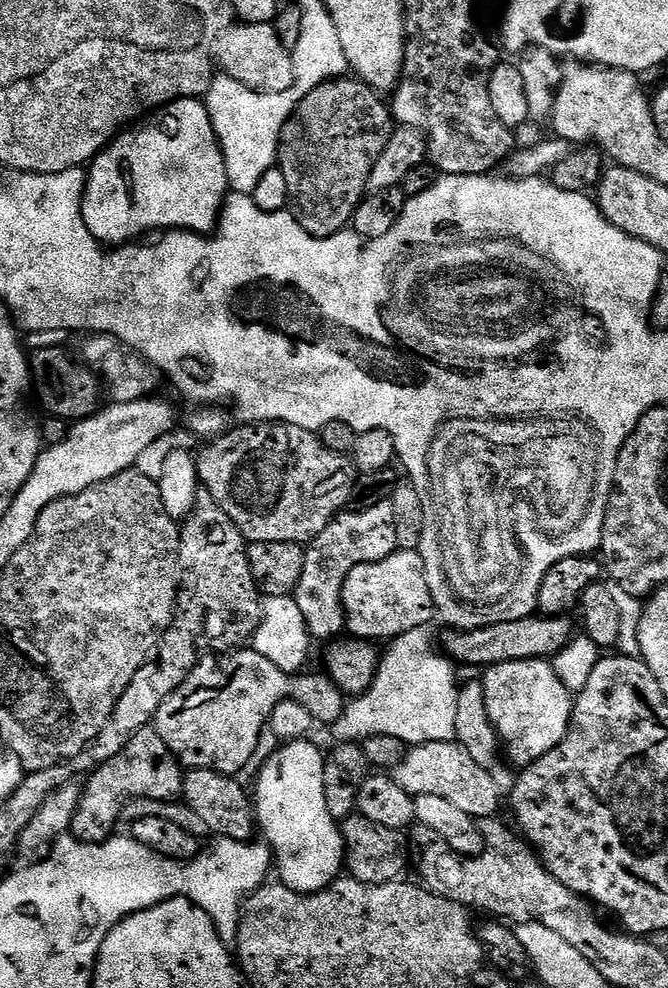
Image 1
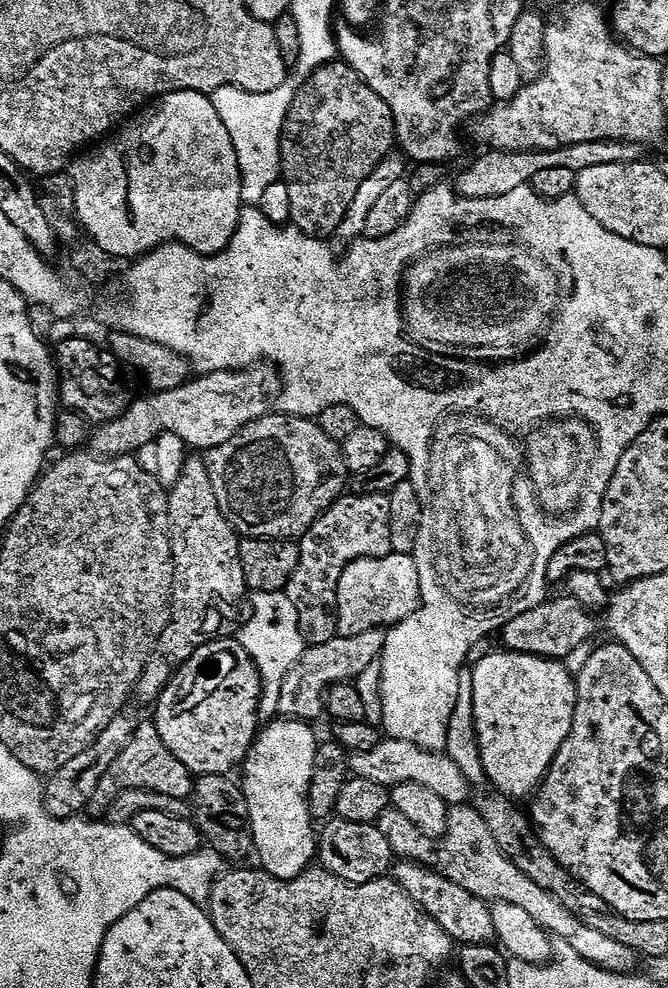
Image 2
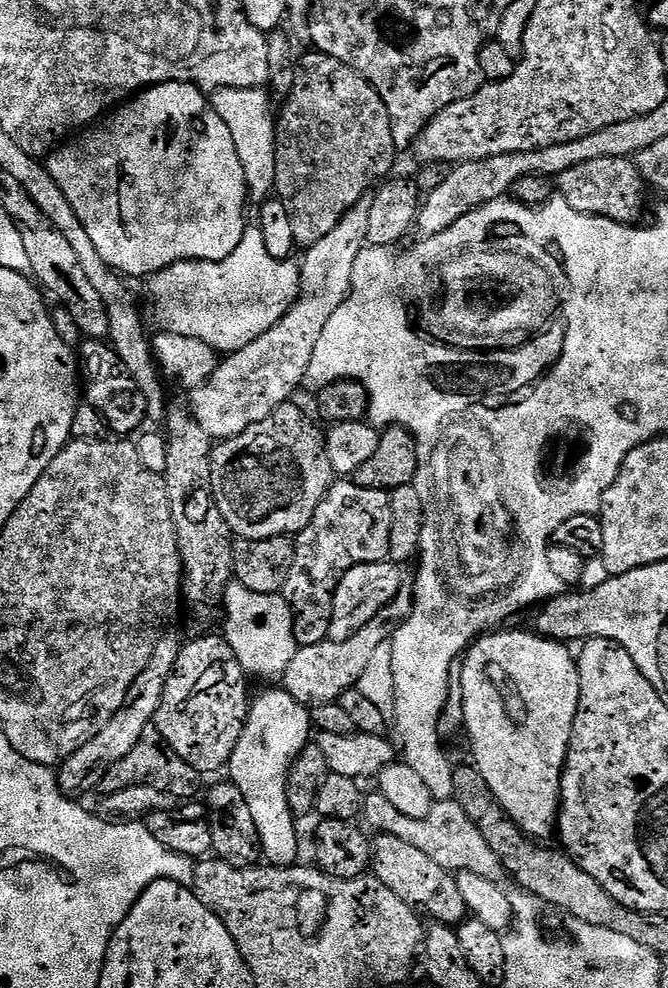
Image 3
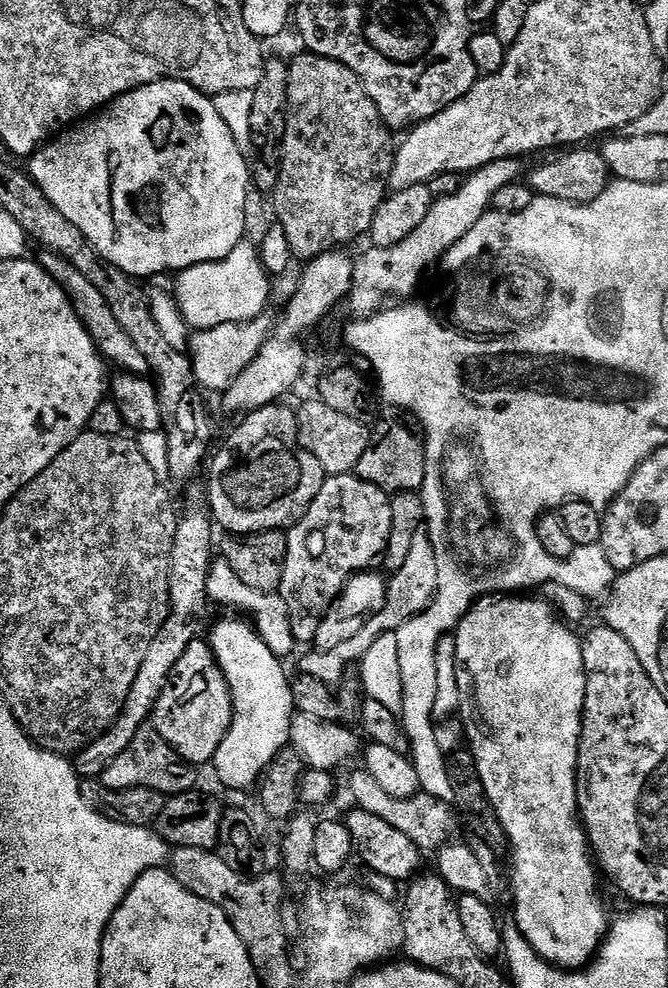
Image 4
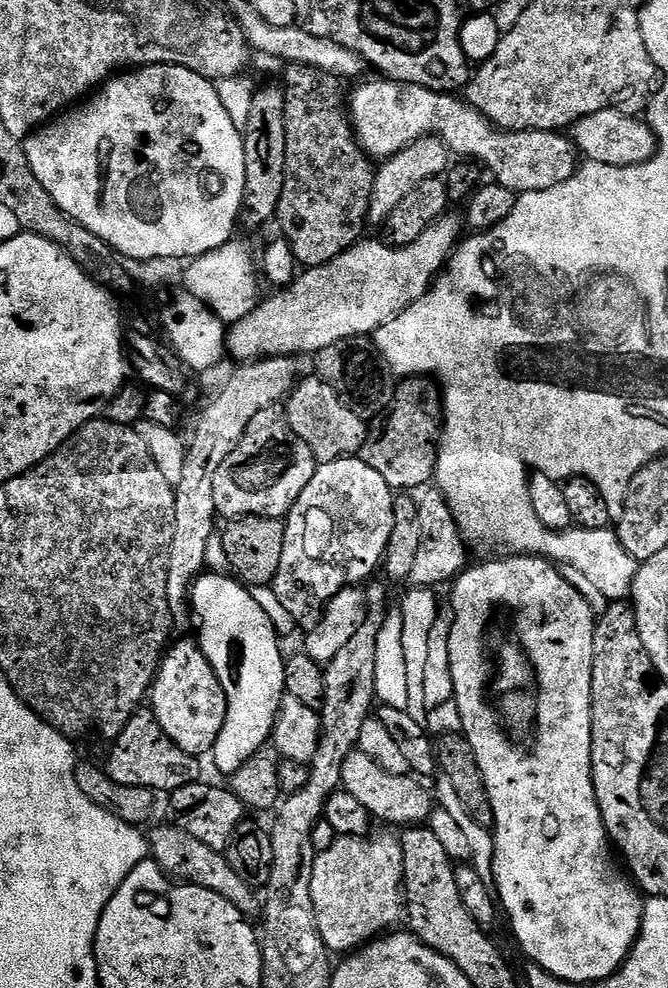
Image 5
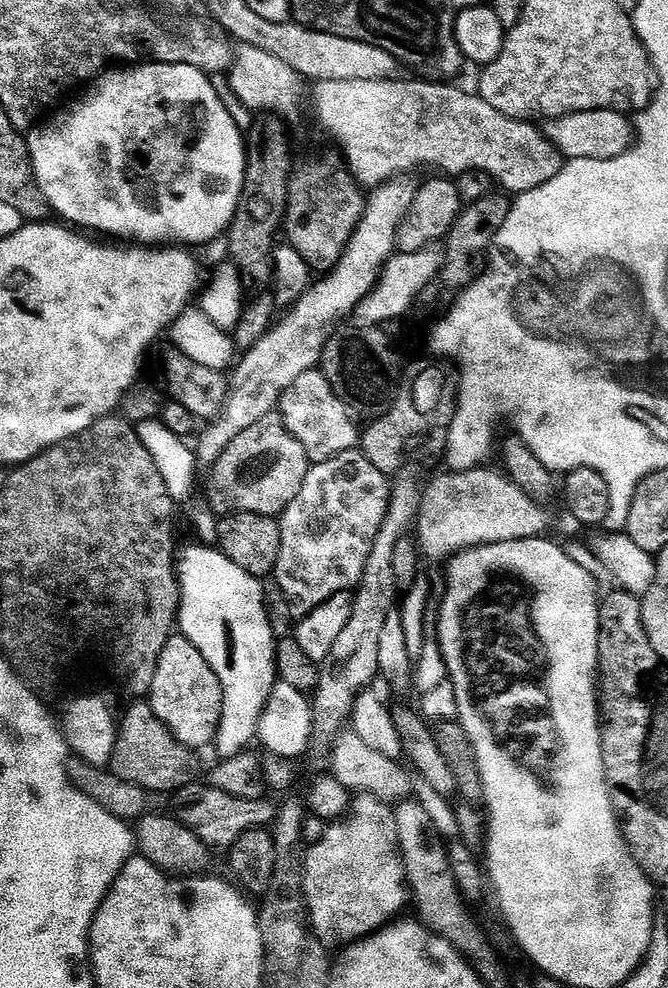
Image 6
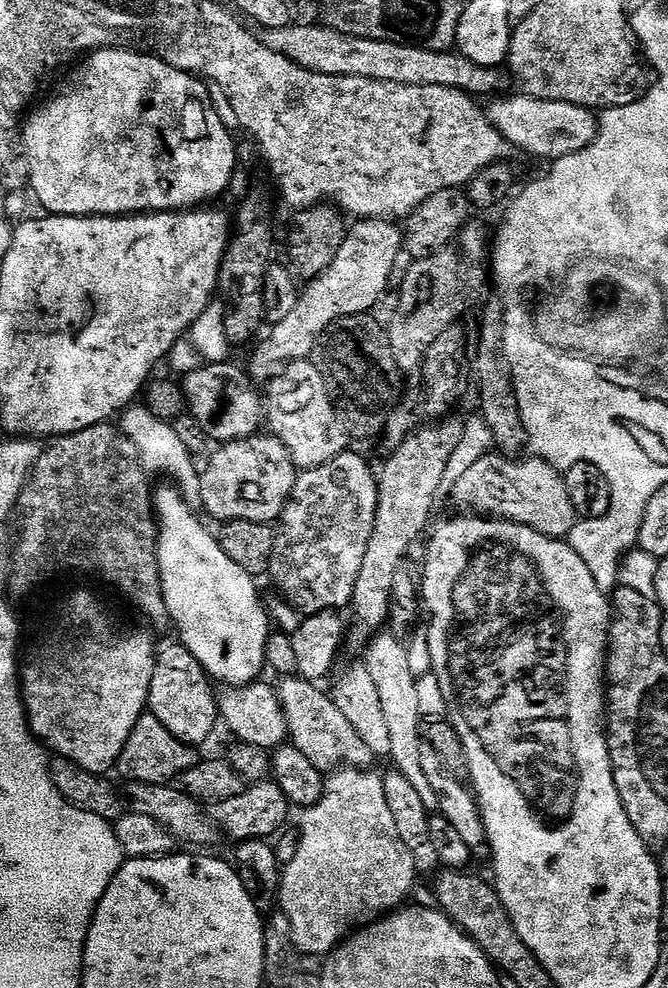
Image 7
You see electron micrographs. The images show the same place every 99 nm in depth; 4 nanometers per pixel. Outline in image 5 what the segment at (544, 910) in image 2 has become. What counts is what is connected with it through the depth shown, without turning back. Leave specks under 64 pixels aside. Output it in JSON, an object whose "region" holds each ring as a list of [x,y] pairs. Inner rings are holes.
{"region":[[[355,751],[346,758],[342,766],[343,791],[354,794],[358,802],[368,811],[369,817],[385,820],[385,825],[404,824],[403,826],[420,826],[431,817],[434,811],[430,792],[423,788],[421,781],[416,778],[408,780],[404,776],[391,776],[373,763],[372,759],[362,751]]]}

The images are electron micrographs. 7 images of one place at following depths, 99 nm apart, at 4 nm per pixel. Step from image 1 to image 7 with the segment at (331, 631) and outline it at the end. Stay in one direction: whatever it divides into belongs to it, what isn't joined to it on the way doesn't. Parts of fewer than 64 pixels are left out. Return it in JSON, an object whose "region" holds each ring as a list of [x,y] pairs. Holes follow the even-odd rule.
{"region":[[[346,450],[317,468],[301,471],[288,505],[280,513],[276,528],[276,541],[272,555],[270,577],[281,588],[283,599],[294,605],[302,614],[331,612],[347,609],[352,603],[354,582],[362,570],[362,557],[370,546],[370,534],[374,534],[374,518],[378,514],[377,473],[353,450]]]}

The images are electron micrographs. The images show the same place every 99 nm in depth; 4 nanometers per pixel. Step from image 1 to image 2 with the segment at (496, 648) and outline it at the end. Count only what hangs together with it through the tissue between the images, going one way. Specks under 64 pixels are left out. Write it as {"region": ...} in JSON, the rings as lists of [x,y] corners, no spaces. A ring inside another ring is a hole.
{"region":[[[567,594],[556,596],[553,600],[548,599],[544,598],[540,603],[533,604],[531,608],[518,614],[518,618],[507,618],[502,628],[503,647],[507,651],[564,662],[570,654],[574,654],[574,650],[589,643],[588,639],[596,632],[596,624],[592,621],[593,613]]]}

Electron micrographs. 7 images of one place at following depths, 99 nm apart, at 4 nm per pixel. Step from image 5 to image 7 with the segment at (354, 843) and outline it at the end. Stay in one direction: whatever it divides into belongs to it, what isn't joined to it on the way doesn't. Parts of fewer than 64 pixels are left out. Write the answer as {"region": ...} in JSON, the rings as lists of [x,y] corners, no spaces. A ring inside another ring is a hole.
{"region":[[[343,767],[325,779],[320,801],[303,809],[298,850],[292,861],[283,865],[278,904],[290,922],[292,940],[301,953],[309,957],[327,957],[349,934],[399,909],[416,884],[418,869],[412,852],[406,842],[402,842],[398,822],[394,822],[394,814],[390,814],[383,779],[374,773],[362,768]]]}

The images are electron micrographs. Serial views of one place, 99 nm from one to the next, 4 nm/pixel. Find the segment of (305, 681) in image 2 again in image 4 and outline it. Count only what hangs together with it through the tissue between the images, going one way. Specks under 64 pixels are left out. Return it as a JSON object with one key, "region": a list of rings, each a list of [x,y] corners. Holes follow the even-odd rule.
{"region":[[[422,530],[414,534],[411,549],[406,557],[406,563],[402,565],[402,570],[391,573],[387,581],[388,597],[382,610],[378,610],[378,614],[371,616],[362,626],[362,630],[354,634],[354,638],[346,638],[346,642],[341,642],[330,650],[308,650],[312,652],[306,653],[301,658],[299,671],[310,678],[318,678],[318,682],[326,682],[333,686],[339,685],[349,675],[348,667],[351,664],[352,667],[359,665],[370,646],[381,638],[382,634],[396,633],[407,620],[426,611],[428,605],[436,597],[438,586],[438,562],[434,562],[435,553],[427,531]]]}

